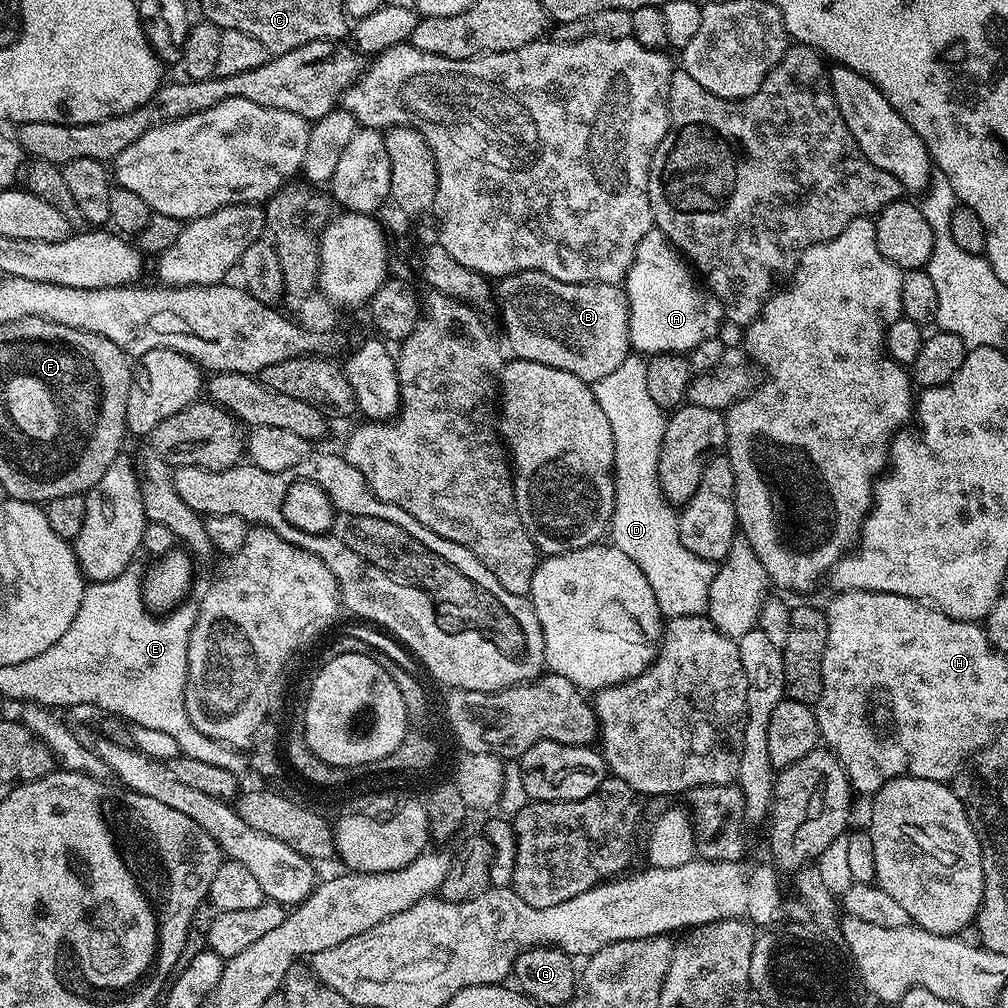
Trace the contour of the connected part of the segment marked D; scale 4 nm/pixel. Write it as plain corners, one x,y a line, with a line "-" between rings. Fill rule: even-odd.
625,366
619,372
610,374
606,378
595,381
591,385
594,398
598,402
598,406
602,406
602,414
606,414
606,419
610,421
610,430
614,434
614,470
612,477
614,478
614,506
612,507
612,522
610,525
610,543
618,550
622,550
622,554
626,554
626,558
638,566
638,570
642,570
642,574
646,574
646,582
650,582
650,590
654,590
654,598
660,607
660,615
664,618
674,616
702,616
707,613
708,599
710,598
711,583
714,582
717,572
717,565
711,560
703,560
698,558
698,554
690,554
690,550
686,550
686,546
682,546
682,538
678,534
678,522
680,517
677,509
668,503
668,499
660,492
660,483
658,482
658,454
662,446
662,438
664,437
664,426
666,423
665,409
660,408
653,398
650,398
649,387
646,386
646,378
644,372
640,368
632,368

